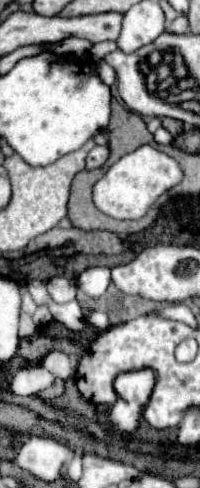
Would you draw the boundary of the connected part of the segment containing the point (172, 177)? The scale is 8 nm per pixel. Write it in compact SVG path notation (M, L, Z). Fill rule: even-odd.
M141 146L135 152L129 152L123 158L119 158L103 174L103 178L93 186L93 202L103 214L107 214L111 218L119 220L139 219L147 213L162 194L171 190L173 186L177 186L181 182L181 178L183 178L183 172L181 172L179 164L169 154L155 150L151 146ZM109 182L119 184L119 188L115 188L111 192Z

